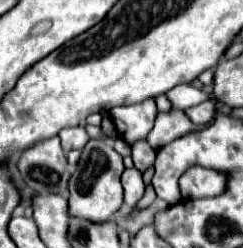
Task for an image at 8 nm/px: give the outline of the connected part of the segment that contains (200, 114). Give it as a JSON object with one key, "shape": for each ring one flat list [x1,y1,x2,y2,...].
{"shape":[[204,101,204,103,196,105,196,107,186,109,186,115,194,125,206,125,214,117,214,103,212,101]]}

